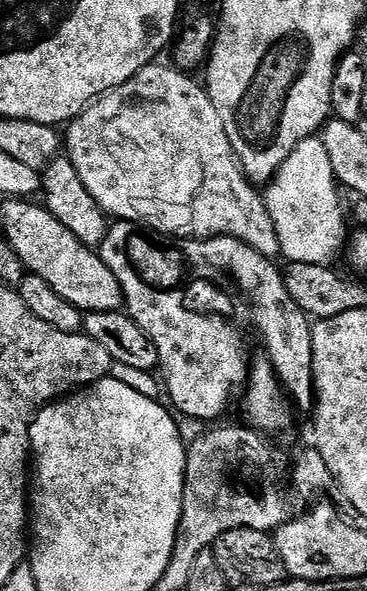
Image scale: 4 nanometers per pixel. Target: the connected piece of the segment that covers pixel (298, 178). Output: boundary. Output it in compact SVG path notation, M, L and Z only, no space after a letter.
M315 138L304 147L297 145L280 163L267 188L265 202L277 231L280 254L293 263L332 264L345 243L343 207L339 204L340 188L322 142Z

